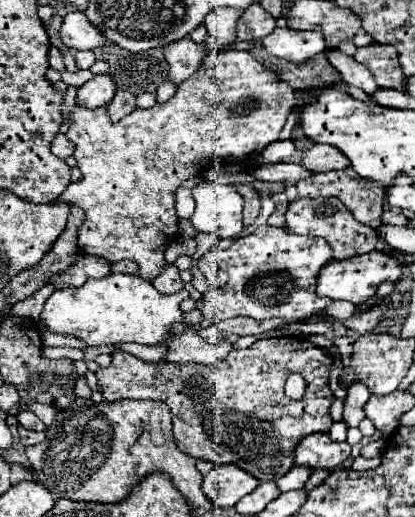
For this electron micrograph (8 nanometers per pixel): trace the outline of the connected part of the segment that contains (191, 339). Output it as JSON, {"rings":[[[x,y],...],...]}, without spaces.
{"rings":[[[185,328],[185,332],[179,338],[171,336],[171,342],[167,342],[167,346],[169,362],[195,362],[195,364],[215,364],[227,358],[227,354],[233,350],[233,344],[229,342],[211,344],[191,328]]]}

